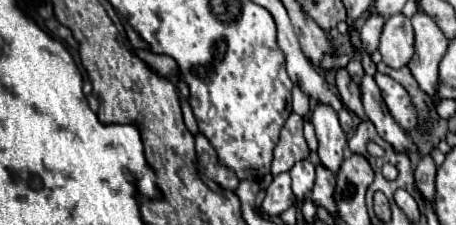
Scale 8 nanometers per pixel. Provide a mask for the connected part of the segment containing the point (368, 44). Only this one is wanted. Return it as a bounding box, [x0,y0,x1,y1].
[360,17,384,55]

